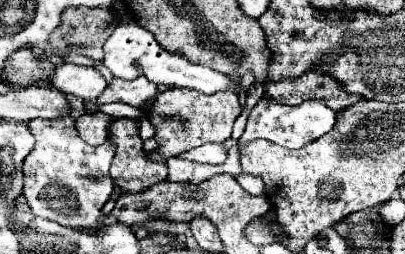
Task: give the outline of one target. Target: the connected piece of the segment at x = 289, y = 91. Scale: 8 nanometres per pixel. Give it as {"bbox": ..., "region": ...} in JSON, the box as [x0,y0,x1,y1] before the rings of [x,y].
{"bbox":[266,71,362,111],"region":[[[306,71],[306,75],[300,75],[298,79],[266,83],[266,95],[284,105],[300,105],[308,99],[318,99],[332,111],[340,111],[362,99],[360,95],[348,95],[342,91],[342,83],[338,83],[338,79],[330,79],[324,71]]]}

